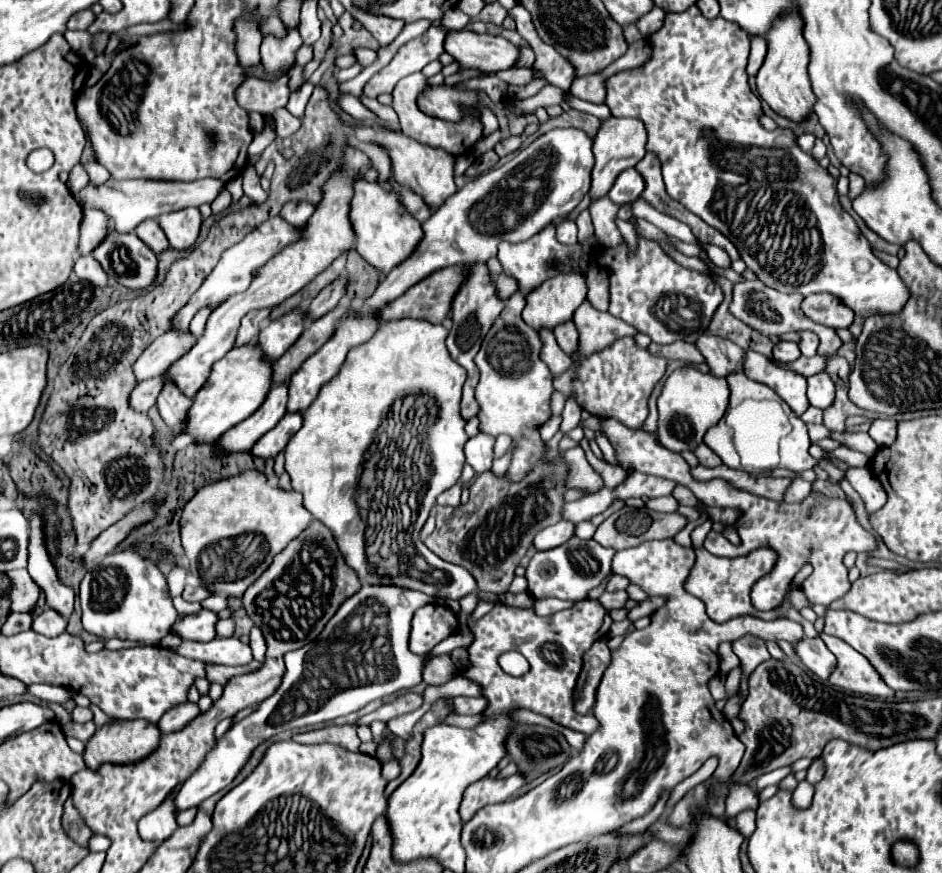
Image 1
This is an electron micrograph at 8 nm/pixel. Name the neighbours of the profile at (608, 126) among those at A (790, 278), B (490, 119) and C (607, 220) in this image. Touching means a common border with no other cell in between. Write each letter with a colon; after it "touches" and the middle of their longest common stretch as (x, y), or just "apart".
A: touches (638, 120)
B: apart
C: touches (599, 198)

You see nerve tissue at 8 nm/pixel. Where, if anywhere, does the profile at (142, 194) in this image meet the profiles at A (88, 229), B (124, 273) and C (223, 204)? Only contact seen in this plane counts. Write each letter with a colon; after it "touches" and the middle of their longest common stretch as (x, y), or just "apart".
A: touches (105, 214)
B: touches (122, 233)
C: touches (217, 196)

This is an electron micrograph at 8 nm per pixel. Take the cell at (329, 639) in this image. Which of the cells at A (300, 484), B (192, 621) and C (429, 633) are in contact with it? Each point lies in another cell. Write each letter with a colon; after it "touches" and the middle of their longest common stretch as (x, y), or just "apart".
A: touches (402, 587)
B: apart
C: touches (410, 631)

